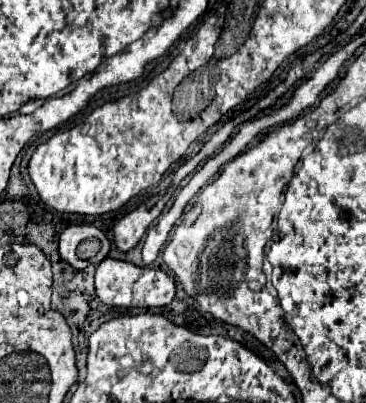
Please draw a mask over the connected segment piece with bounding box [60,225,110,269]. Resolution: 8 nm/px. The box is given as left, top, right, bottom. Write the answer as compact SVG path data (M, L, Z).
M70 225L70 227L66 227L64 231L62 231L62 235L60 235L60 255L62 255L62 259L66 259L74 269L86 269L88 265L90 265L90 261L84 261L84 259L80 259L78 255L76 255L76 247L78 247L78 243L80 241L84 241L86 237L104 237L104 251L100 251L98 253L98 259L104 259L106 255L106 249L108 249L108 239L106 239L106 235L104 235L104 231L100 231L100 229L96 229L96 227L92 227L92 225Z

